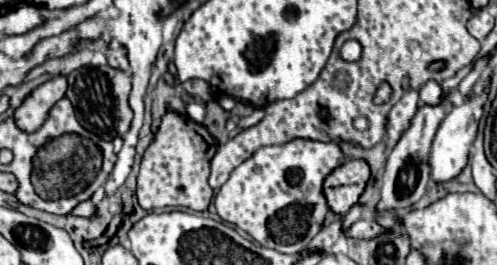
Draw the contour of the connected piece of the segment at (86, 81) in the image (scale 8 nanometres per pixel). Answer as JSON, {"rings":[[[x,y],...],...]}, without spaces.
{"rings":[[[99,65],[99,67],[85,67],[81,71],[77,69],[67,79],[69,79],[67,97],[73,103],[77,119],[85,129],[97,133],[99,137],[105,137],[107,141],[111,141],[117,135],[123,137],[129,131],[133,119],[133,111],[129,109],[127,103],[131,91],[131,77],[125,71],[113,69],[109,65]]]}

